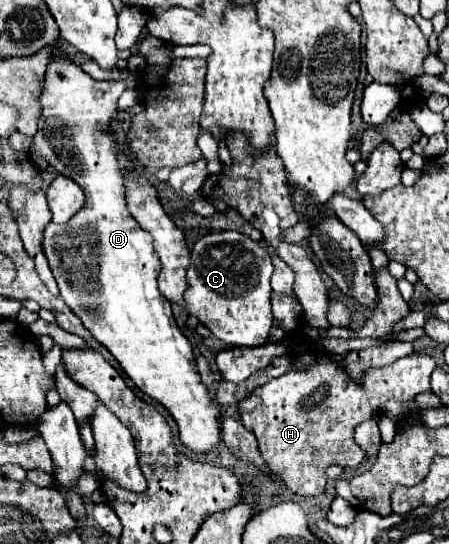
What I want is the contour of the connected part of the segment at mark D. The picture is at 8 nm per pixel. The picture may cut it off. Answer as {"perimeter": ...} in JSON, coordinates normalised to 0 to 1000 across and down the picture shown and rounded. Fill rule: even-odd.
{"perimeter":[[[120,94],[98,138],[98,167],[89,175],[94,211],[85,222],[85,244],[71,256],[71,281],[98,289],[125,318],[165,329],[187,358],[187,381],[143,414],[107,410],[98,421],[98,465],[134,531],[134,546],[160,568],[187,601],[223,627],[267,667],[290,700],[347,741],[356,741],[392,774],[401,814],[432,833],[468,833],[494,811],[494,752],[477,744],[477,726],[450,704],[432,645],[423,627],[396,605],[379,553],[352,535],[347,513],[356,480],[343,465],[339,436],[298,406],[281,384],[281,347],[272,347],[272,314],[263,311],[263,267],[241,248],[249,222],[263,208],[263,178],[276,164],[298,164],[303,131],[285,149],[214,149],[178,119],[156,112],[143,94]]]}

